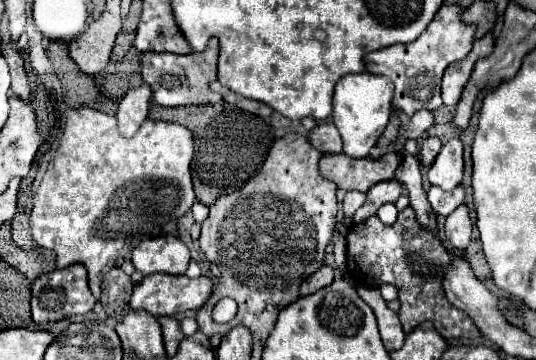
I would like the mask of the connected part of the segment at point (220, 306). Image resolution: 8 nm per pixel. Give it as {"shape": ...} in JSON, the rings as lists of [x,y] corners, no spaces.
{"shape":[[[226,297],[216,304],[213,310],[212,318],[214,318],[214,322],[224,324],[224,322],[230,322],[230,320],[236,316],[236,310],[238,310],[236,302],[231,298]]]}

